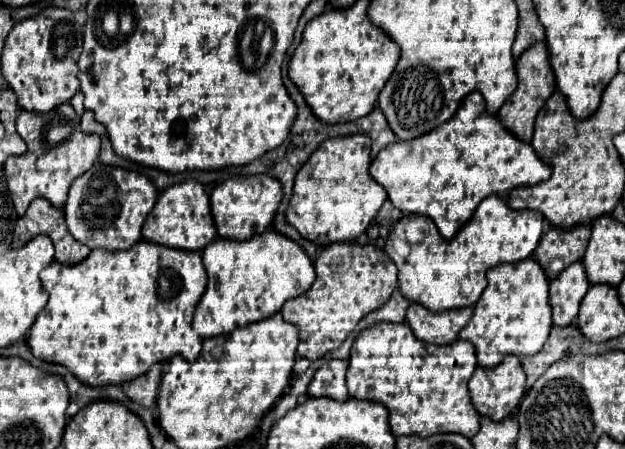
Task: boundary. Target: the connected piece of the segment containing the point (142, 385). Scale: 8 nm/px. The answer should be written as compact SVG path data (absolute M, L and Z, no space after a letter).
M153 365L149 373L137 377L129 385L125 385L125 393L131 401L143 405L143 407L153 407L155 397L157 397L157 387L161 379L161 365Z

